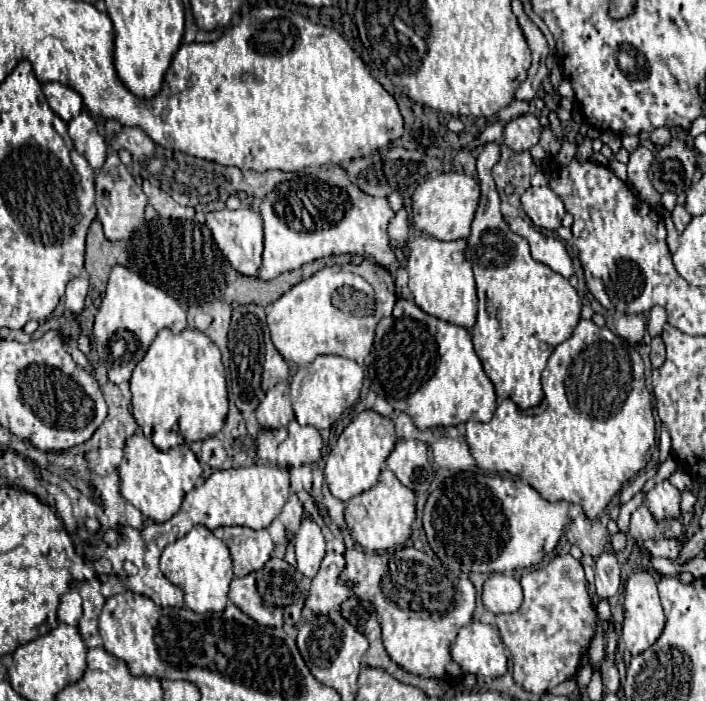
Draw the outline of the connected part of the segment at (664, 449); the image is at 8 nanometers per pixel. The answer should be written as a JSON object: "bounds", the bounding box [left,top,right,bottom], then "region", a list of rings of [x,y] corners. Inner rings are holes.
{"bounds":[658,424,671,468],"region":[[[662,424],[659,437],[658,468],[671,456],[671,438],[667,428]]]}

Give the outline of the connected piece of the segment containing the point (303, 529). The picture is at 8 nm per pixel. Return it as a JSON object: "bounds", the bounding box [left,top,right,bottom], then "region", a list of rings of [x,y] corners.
{"bounds":[296,519,324,579],"region":[[[304,519],[298,533],[296,533],[296,569],[306,575],[308,579],[314,579],[320,563],[324,559],[324,535],[320,527],[312,519]]]}

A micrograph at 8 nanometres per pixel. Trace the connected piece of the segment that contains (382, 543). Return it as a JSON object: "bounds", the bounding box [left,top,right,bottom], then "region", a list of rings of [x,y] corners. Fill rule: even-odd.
{"bounds":[346,469,416,553],"region":[[[390,469],[380,473],[378,485],[370,491],[364,491],[346,505],[346,525],[350,529],[352,539],[368,551],[382,553],[388,549],[402,547],[412,535],[412,523],[416,519],[416,497],[404,487]]]}

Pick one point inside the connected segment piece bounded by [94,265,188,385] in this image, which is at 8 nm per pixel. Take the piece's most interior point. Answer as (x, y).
(132, 312)

